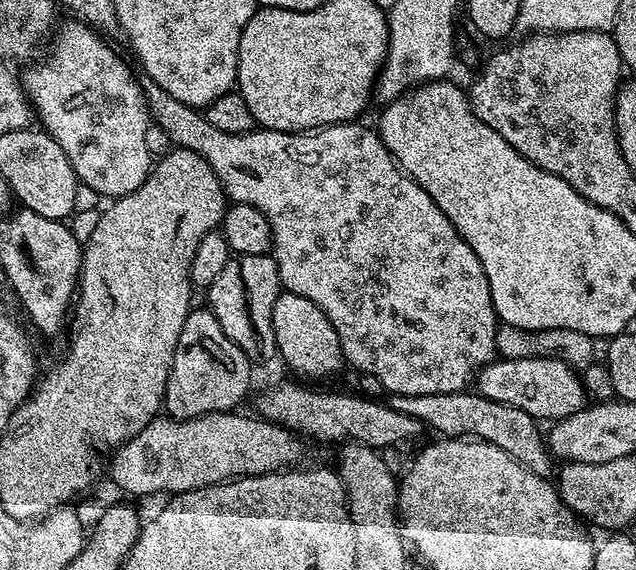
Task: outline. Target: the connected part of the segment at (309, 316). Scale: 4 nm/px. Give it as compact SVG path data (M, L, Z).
M282 291L277 297L273 308L273 319L271 322L272 340L275 342L276 352L281 352L281 357L301 377L329 377L337 373L343 366L341 356L341 344L339 335L335 335L335 327L311 303L311 299L303 299L303 295L295 295L288 291Z

